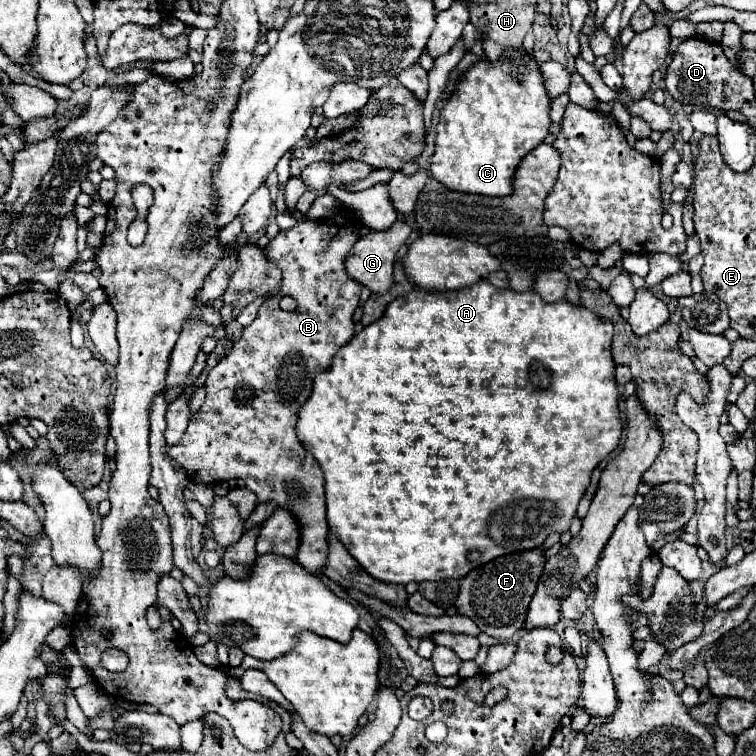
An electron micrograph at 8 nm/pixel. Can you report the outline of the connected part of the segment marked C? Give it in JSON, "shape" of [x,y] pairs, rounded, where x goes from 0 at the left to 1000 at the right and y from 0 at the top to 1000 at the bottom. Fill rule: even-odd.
{"shape":[[[692,63],[665,69],[657,85],[631,82],[615,95],[602,124],[583,146],[570,233],[602,254],[673,259],[689,212],[726,177],[726,138],[713,87]]]}

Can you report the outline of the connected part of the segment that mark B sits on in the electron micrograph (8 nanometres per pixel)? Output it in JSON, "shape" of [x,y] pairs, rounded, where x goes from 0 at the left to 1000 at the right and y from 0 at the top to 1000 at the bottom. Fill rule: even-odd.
{"shape":[[[451,275],[446,283],[417,291],[398,294],[382,304],[372,304],[351,328],[351,341],[372,354],[374,360],[374,381],[369,392],[345,402],[340,421],[324,431],[319,447],[308,455],[308,463],[276,489],[271,503],[274,526],[263,545],[253,553],[242,582],[221,593],[221,598],[234,608],[251,634],[261,639],[280,642],[304,634],[316,634],[340,656],[340,664],[364,664],[366,669],[382,675],[396,693],[396,730],[390,741],[417,762],[425,762],[433,733],[435,733],[435,693],[430,677],[430,656],[427,656],[427,624],[414,603],[398,593],[390,577],[390,558],[398,534],[409,526],[411,508],[419,492],[427,492],[435,481],[446,460],[459,455],[467,447],[467,410],[475,402],[478,376],[467,370],[456,357],[456,341],[478,315],[475,307],[483,299],[472,288],[472,283],[462,275]],[[372,392],[388,392],[393,407],[388,413],[377,413],[369,405]]]}

